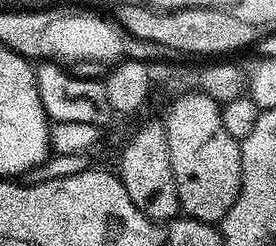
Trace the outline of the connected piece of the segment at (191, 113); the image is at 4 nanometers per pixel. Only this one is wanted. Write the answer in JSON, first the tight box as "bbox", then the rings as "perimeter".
{"bbox":[163,92,241,225],"perimeter":[[[182,92],[177,101],[163,116],[167,130],[167,146],[171,150],[171,170],[175,174],[175,186],[179,194],[181,212],[190,220],[201,220],[204,224],[216,225],[231,210],[241,189],[241,145],[223,127],[221,104],[203,92]]]}

